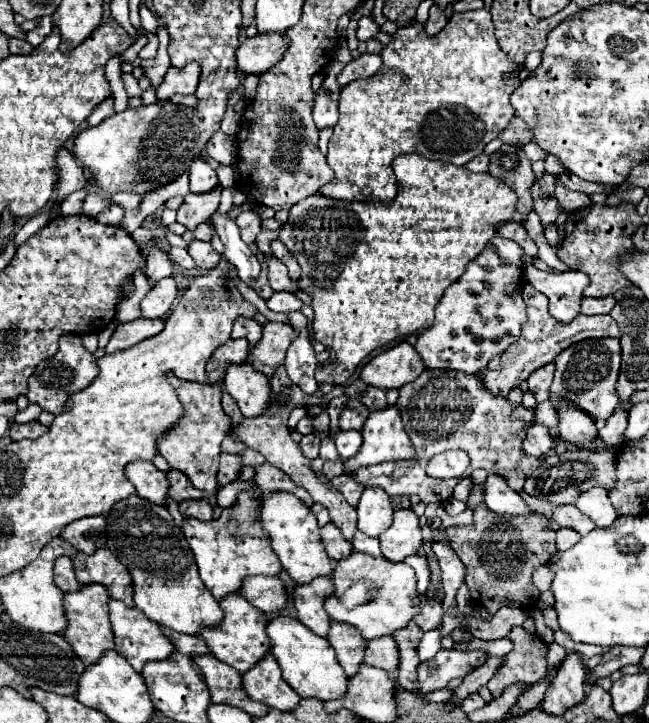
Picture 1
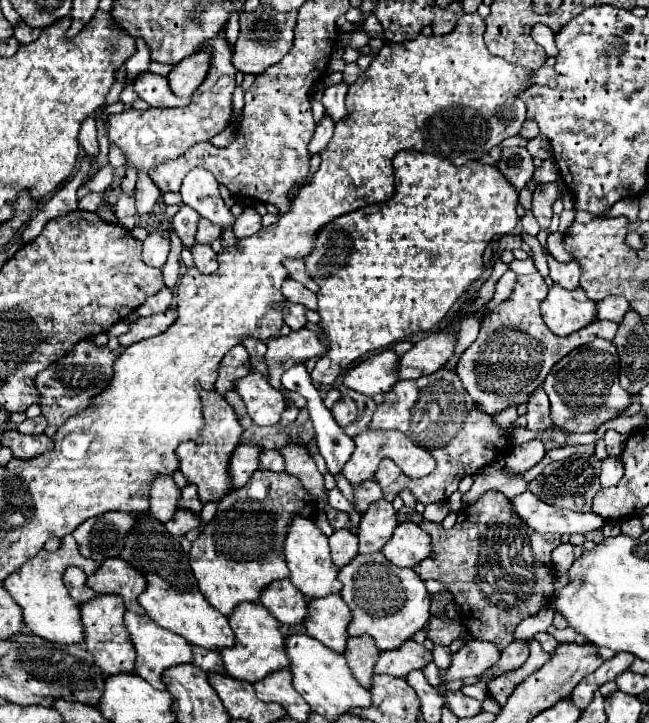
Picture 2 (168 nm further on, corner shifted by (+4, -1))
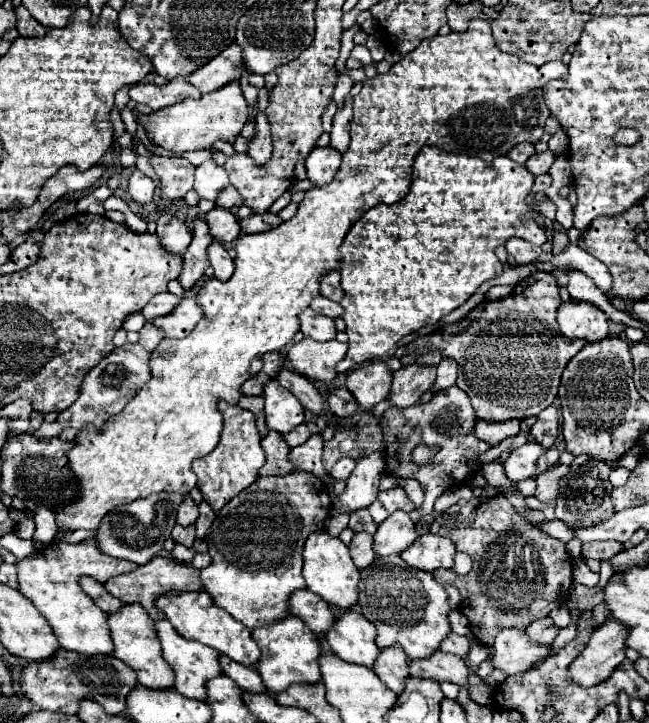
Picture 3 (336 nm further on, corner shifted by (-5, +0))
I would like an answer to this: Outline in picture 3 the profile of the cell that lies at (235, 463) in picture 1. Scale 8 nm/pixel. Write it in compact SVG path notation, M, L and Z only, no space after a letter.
M269 431L263 441L263 451L267 455L265 465L259 469L261 477L269 477L269 475L287 475L291 471L295 471L295 465L289 461L289 451L291 447L285 443L283 435L277 431Z

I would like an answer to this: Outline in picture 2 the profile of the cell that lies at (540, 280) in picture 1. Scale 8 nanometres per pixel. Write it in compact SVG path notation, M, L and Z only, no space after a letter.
M554 282L542 300L542 318L554 334L568 336L594 320L594 302L582 288L566 290Z

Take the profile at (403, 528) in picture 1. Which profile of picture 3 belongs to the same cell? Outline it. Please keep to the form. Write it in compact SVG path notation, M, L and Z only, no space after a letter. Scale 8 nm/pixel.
M421 535L415 539L415 543L401 553L401 559L421 571L435 571L435 569L451 569L455 557L455 545L447 537L439 535Z

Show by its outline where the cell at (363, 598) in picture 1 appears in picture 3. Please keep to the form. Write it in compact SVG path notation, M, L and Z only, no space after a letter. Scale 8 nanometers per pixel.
M373 565L363 569L359 581L359 611L377 627L377 645L381 649L399 643L409 659L431 657L451 633L447 591L431 573L413 567Z

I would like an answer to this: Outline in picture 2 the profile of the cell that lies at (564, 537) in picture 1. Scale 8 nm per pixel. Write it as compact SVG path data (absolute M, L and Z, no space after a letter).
M560 542L556 550L552 550L552 564L558 572L566 572L574 562L574 546L570 542Z

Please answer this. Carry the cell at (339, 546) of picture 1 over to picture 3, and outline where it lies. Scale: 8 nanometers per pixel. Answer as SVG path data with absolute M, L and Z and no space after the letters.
M355 533L351 545L349 545L351 557L359 569L365 569L373 563L375 553L373 553L373 537L369 533Z

